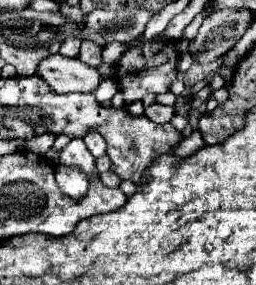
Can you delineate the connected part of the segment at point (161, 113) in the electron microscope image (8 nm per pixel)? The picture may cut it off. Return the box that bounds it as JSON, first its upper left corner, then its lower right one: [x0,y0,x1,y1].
[145,105,175,125]

